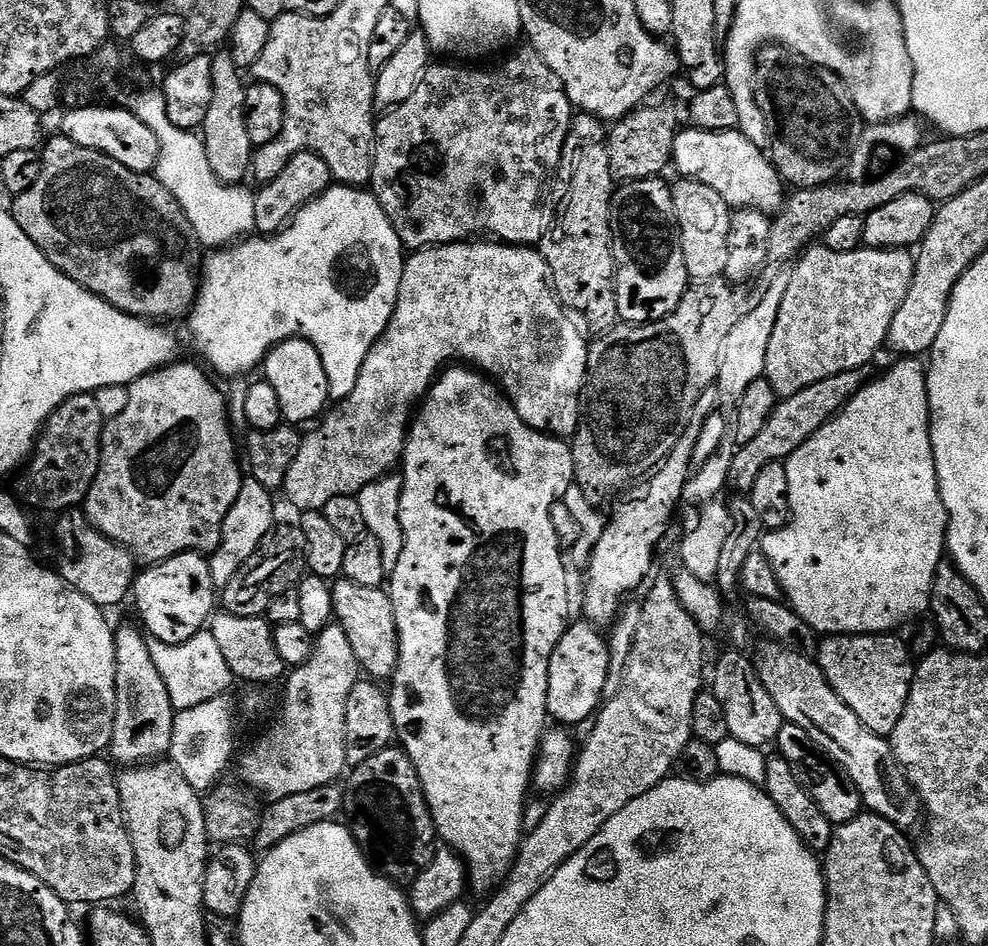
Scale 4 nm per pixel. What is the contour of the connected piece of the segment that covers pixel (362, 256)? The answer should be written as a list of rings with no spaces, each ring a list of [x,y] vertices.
[[[333,183],[332,187],[320,196],[315,196],[298,215],[293,216],[280,232],[252,234],[239,242],[233,242],[225,247],[209,251],[207,254],[209,256],[205,260],[203,257],[202,260],[202,275],[198,280],[195,301],[186,316],[188,332],[192,335],[197,350],[208,359],[207,367],[217,368],[224,376],[240,376],[243,372],[250,371],[251,368],[259,369],[264,363],[265,356],[276,344],[297,338],[309,340],[314,350],[318,350],[322,358],[322,366],[326,366],[329,397],[336,402],[346,399],[350,390],[354,390],[354,385],[358,382],[358,374],[362,374],[362,362],[366,362],[366,354],[370,354],[374,342],[386,330],[394,314],[398,302],[398,286],[402,282],[402,270],[406,259],[404,243],[398,238],[394,226],[388,221],[387,214],[371,191],[360,186]]]

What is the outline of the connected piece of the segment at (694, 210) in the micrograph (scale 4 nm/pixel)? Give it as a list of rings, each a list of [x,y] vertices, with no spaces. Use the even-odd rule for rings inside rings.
[[[680,178],[677,181],[672,184],[672,197],[680,223],[680,241],[689,281],[719,280],[726,270],[733,209],[729,208],[722,194],[710,190],[710,186],[697,180]]]

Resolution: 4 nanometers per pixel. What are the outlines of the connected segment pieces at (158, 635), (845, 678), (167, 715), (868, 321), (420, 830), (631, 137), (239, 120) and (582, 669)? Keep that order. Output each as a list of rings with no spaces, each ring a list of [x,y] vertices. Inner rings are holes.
[[[183,552],[145,567],[132,581],[130,596],[136,599],[143,631],[153,640],[170,644],[184,643],[205,631],[218,604],[218,588],[212,582],[208,560],[198,552]]]
[[[828,634],[818,644],[818,663],[828,685],[858,714],[858,722],[885,738],[891,737],[898,718],[902,718],[902,710],[906,710],[914,671],[913,653],[910,648],[908,653],[898,637],[896,634]]]
[[[135,623],[115,629],[116,637],[116,709],[110,745],[111,759],[120,766],[145,765],[163,761],[170,753],[177,710],[171,704],[148,649],[149,637]]]
[[[812,246],[795,261],[791,269],[790,286],[786,286],[786,298],[782,298],[782,310],[778,310],[778,322],[774,322],[774,334],[770,334],[770,347],[766,349],[766,366],[764,376],[776,391],[777,397],[793,396],[798,390],[806,390],[806,386],[814,386],[814,382],[822,382],[822,378],[834,378],[834,374],[842,374],[846,370],[868,368],[875,358],[876,351],[885,347],[890,330],[890,322],[894,322],[894,314],[898,314],[898,306],[906,302],[906,294],[910,291],[910,282],[914,278],[915,255],[907,248],[869,248],[861,246],[852,252],[835,252],[823,246]]]
[[[389,746],[355,765],[347,773],[347,780],[348,785],[345,783],[342,788],[342,812],[345,817],[348,815],[347,827],[351,828],[364,856],[388,880],[415,880],[434,858],[438,837],[414,762],[410,762],[403,748]]]
[[[645,103],[629,116],[624,116],[611,125],[608,153],[613,181],[623,182],[660,176],[663,168],[672,164],[672,151],[678,131],[676,112],[668,104],[652,103]]]
[[[227,54],[212,56],[212,97],[210,110],[206,110],[206,122],[202,129],[202,139],[206,146],[206,158],[210,162],[210,170],[218,174],[224,184],[243,185],[252,172],[252,157],[254,145],[250,142],[250,130],[246,130],[246,80],[243,80],[242,70]]]
[[[579,623],[573,628],[572,625],[565,627],[548,667],[548,715],[564,726],[591,721],[595,717],[602,704],[602,690],[609,670],[609,641],[600,637],[591,623]]]

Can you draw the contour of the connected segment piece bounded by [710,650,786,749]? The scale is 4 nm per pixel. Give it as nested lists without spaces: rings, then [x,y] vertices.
[[[732,650],[728,652],[716,664],[716,669],[711,669],[712,692],[715,703],[722,706],[726,712],[726,726],[729,737],[744,742],[747,746],[763,749],[764,744],[771,745],[775,741],[780,727],[785,724],[785,718],[774,706],[774,698],[766,694],[766,686],[762,686],[760,673],[756,671],[756,665],[751,659],[743,656],[743,651]]]

